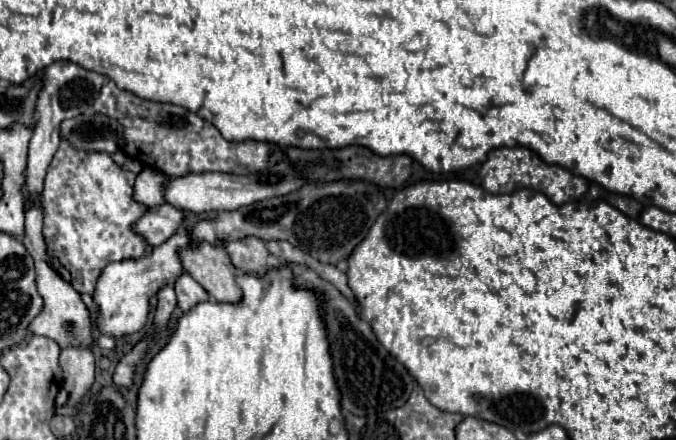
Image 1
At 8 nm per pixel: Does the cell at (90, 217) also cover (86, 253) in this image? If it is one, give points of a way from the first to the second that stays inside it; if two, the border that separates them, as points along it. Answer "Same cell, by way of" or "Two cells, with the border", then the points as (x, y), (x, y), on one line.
Same cell, by way of (89, 246)

